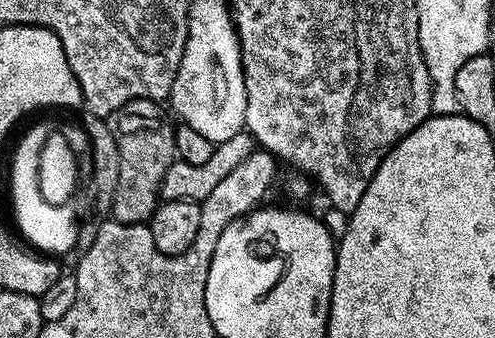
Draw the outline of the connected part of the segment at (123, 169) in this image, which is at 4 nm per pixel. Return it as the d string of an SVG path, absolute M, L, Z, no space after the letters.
M131 99L106 117L110 133L114 133L114 141L118 145L118 189L114 189L110 212L115 222L147 224L162 202L160 186L166 177L166 169L170 169L178 156L176 127L160 107L163 106L154 99Z

